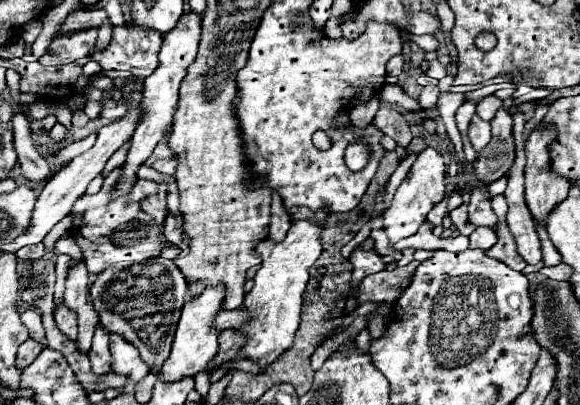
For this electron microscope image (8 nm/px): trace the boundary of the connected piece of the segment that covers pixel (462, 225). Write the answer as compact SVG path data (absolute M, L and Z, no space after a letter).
M462 204L460 208L456 208L456 210L452 210L450 212L450 218L452 218L452 224L456 226L456 230L460 232L460 234L464 234L464 236L470 236L472 232L474 232L474 224L470 224L468 222L468 206L466 204Z

